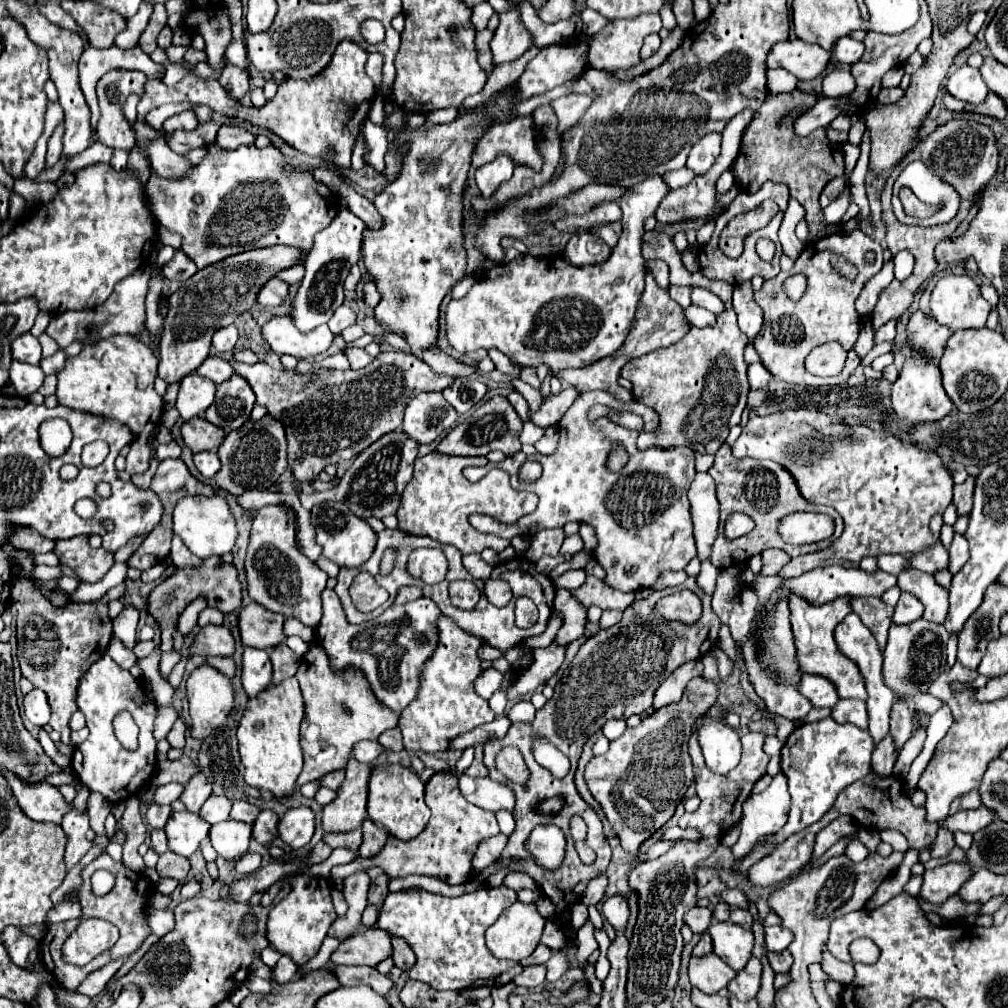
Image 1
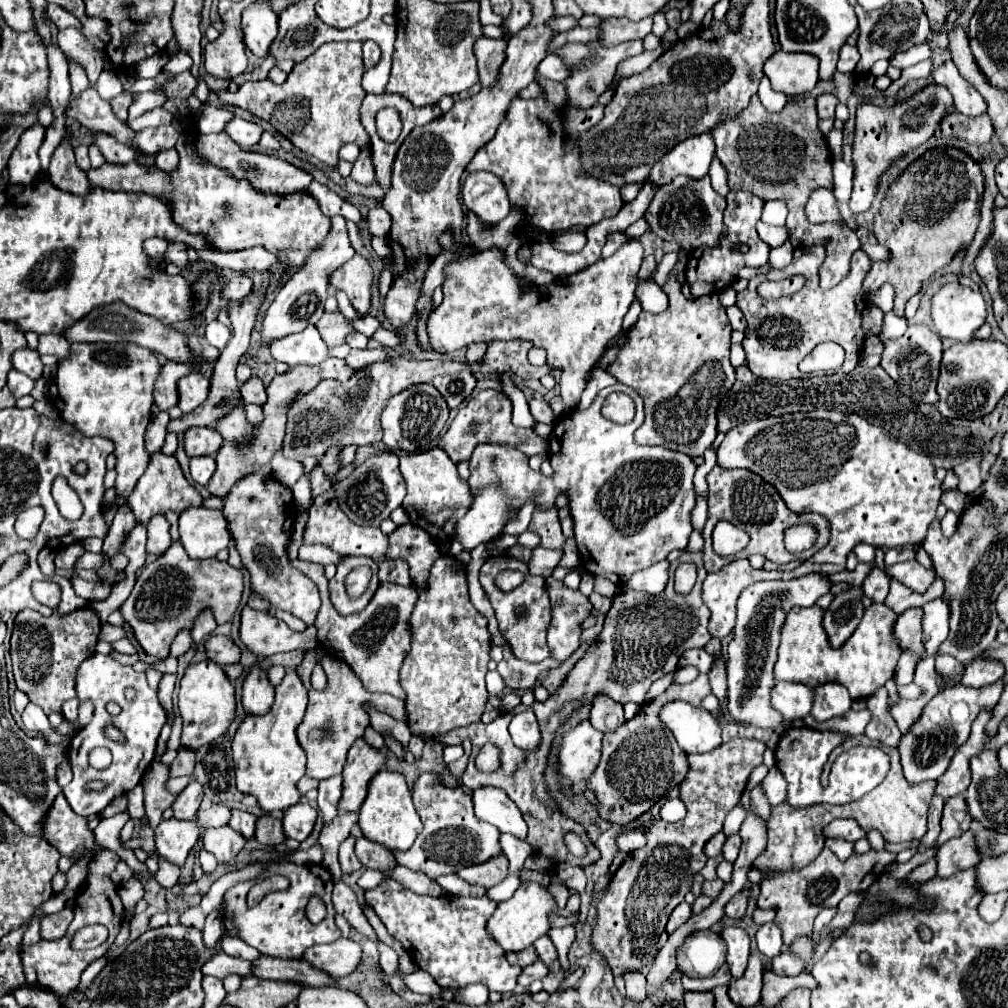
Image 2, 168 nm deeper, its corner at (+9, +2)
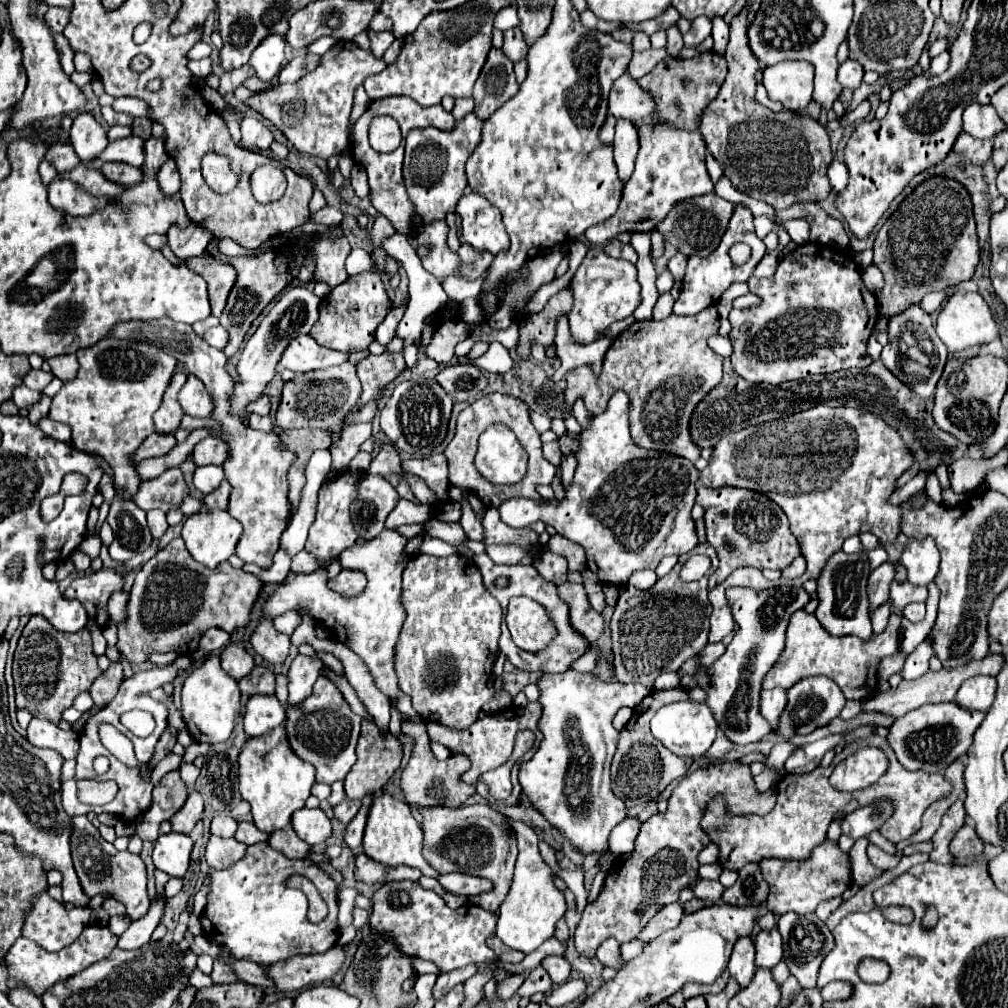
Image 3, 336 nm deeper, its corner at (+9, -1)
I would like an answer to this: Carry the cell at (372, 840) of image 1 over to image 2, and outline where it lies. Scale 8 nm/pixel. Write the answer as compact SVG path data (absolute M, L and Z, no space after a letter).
M362 834L356 836L354 850L356 850L358 860L364 864L364 868L384 872L384 870L396 866L392 852L386 852L386 848L382 848L382 844L374 844L374 842L366 840Z

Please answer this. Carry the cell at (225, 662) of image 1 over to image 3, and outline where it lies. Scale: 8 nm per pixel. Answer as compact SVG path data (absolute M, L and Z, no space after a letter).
M254 667L254 673L250 673L246 679L238 681L240 691L248 697L260 695L260 693L274 693L274 673L268 667Z

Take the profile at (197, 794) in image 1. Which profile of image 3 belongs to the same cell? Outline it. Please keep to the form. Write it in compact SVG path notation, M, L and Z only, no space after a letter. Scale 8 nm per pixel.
M190 789L190 797L188 797L186 805L170 821L172 823L172 831L188 835L194 829L194 825L200 821L202 811L204 811L204 799L202 799L202 795L196 789Z

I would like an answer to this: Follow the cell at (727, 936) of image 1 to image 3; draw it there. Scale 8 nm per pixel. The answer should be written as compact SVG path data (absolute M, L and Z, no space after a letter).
M738 939L728 963L728 971L730 977L736 979L740 983L740 987L748 987L752 983L752 977L756 973L756 965L754 965L754 943L752 939Z

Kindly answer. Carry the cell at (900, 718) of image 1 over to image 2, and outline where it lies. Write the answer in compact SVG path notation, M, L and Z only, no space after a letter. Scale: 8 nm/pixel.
M904 652L898 660L898 666L896 666L896 672L894 672L894 680L896 684L904 686L904 684L910 684L912 678L914 678L914 656L910 652Z

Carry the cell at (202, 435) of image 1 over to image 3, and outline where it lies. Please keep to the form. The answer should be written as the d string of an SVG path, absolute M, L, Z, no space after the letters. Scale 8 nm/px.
M206 437L204 441L200 441L192 453L194 463L198 467L204 465L222 465L228 459L228 445L222 443L222 439L216 437Z

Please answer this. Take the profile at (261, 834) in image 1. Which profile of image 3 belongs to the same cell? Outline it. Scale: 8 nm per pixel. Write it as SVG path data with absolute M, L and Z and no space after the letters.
M286 827L286 831L274 831L274 835L270 835L268 843L282 851L286 857L290 859L306 859L310 853L310 845L306 841L302 841L296 831L292 827Z

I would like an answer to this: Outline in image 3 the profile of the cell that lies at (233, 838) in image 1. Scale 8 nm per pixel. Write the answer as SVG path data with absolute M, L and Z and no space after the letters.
M210 837L206 847L206 861L212 869L228 869L230 865L238 863L246 855L246 845L238 843L236 839L218 839Z

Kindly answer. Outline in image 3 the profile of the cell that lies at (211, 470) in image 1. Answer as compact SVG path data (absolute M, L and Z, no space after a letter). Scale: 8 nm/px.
M198 467L196 473L194 473L194 485L204 495L208 495L216 487L220 487L222 479L224 479L224 469L222 467Z

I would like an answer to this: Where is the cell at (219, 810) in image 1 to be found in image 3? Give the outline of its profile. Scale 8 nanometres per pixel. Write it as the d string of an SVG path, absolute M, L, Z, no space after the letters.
M216 815L216 817L212 819L210 831L212 831L212 835L216 835L216 837L234 837L236 827L238 827L236 819L232 819L232 817L228 817L228 815Z

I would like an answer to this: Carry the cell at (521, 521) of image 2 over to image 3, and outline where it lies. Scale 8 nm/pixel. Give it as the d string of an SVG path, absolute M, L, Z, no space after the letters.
M466 499L460 501L462 503L462 519L460 519L460 525L464 529L464 533L468 535L468 539L474 539L474 541L482 541L482 521L478 519L478 515L474 513L474 509L468 505Z

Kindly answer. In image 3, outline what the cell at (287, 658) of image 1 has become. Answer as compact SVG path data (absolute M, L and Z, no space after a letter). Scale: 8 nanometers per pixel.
M276 675L276 697L282 705L288 701L288 677L286 675Z

